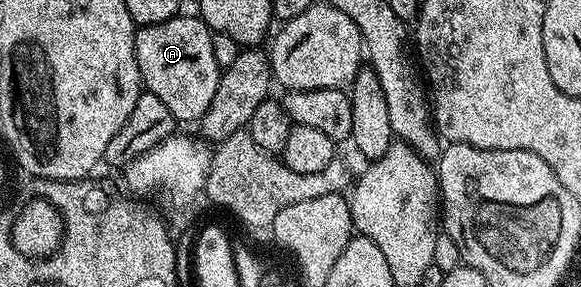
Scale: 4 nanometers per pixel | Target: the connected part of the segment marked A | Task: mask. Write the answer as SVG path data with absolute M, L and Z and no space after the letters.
M178 16L163 20L163 24L136 27L135 60L139 64L142 87L167 104L174 123L200 123L207 108L211 108L222 72L219 64L215 64L215 52L211 49L213 35L214 31L200 16Z

